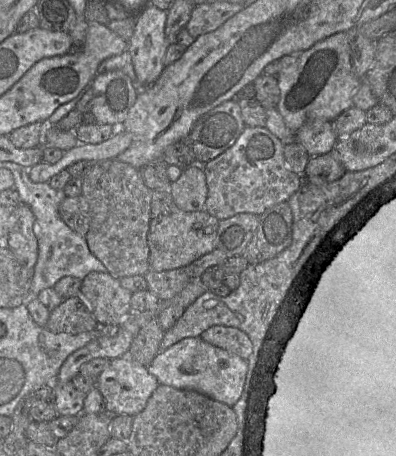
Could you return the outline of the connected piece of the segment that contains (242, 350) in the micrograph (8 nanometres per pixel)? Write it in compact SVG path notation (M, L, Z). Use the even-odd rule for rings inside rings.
M212 326L202 332L200 337L205 342L227 350L245 360L252 352L252 343L248 335L234 327Z

